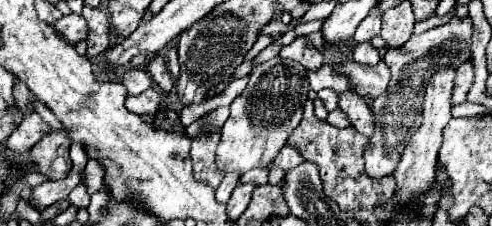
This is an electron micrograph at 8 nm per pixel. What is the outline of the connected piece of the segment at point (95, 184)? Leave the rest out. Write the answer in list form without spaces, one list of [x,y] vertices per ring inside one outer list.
[[[89,160],[87,166],[85,166],[85,174],[83,174],[83,186],[87,188],[89,194],[95,194],[101,190],[103,186],[103,164],[101,162],[95,162],[95,160]]]

